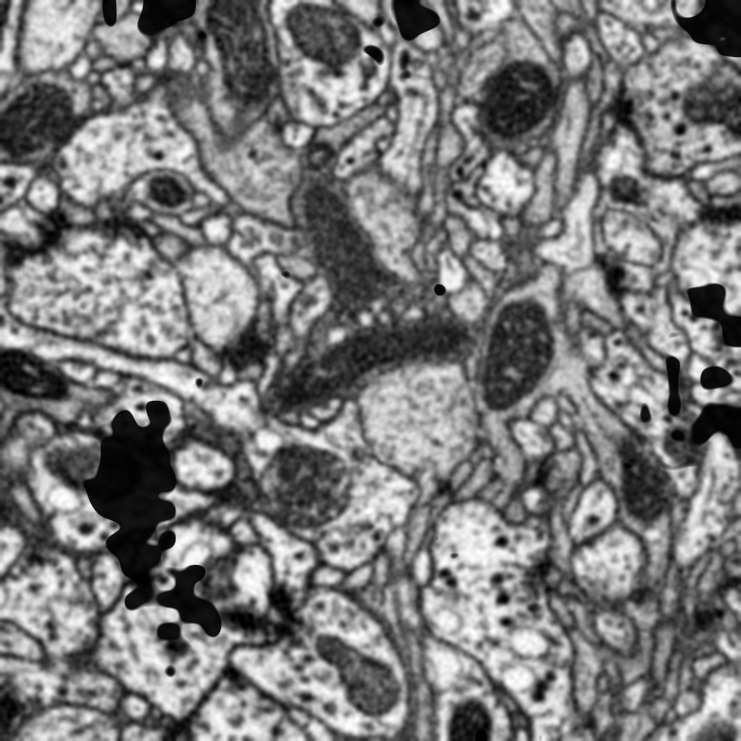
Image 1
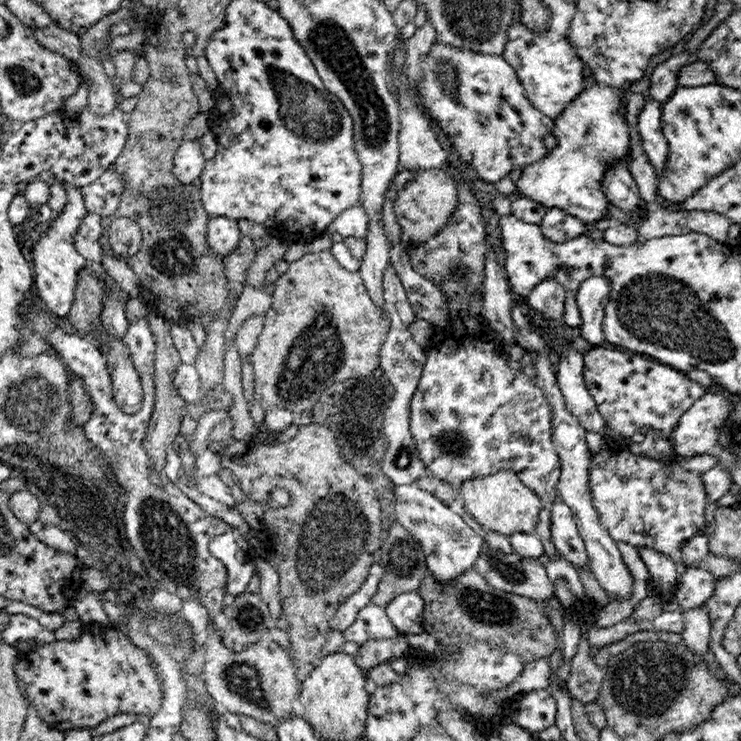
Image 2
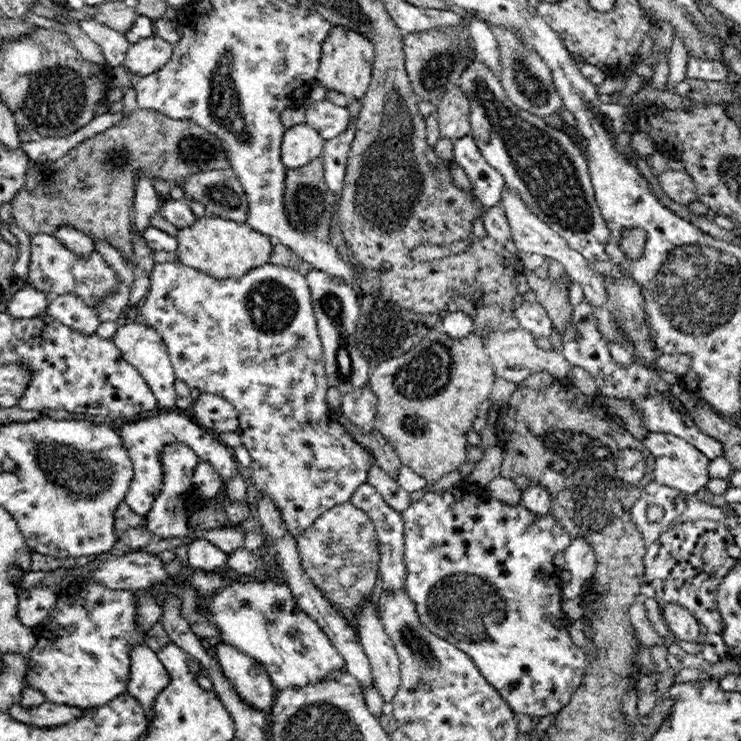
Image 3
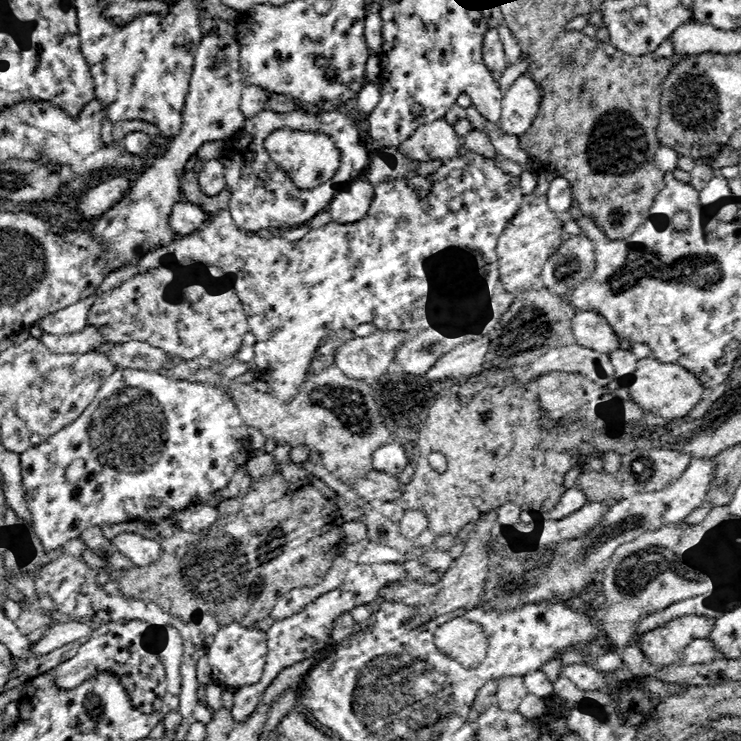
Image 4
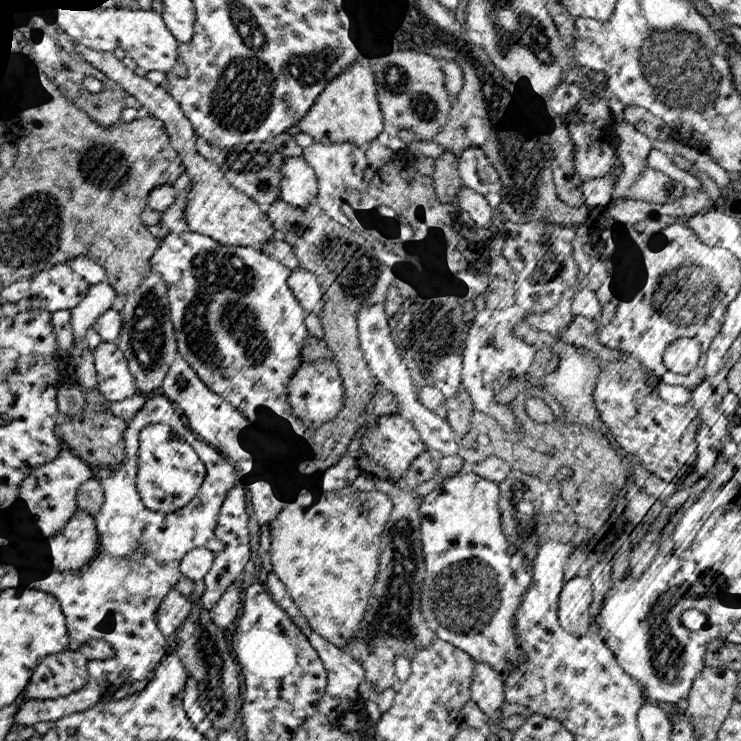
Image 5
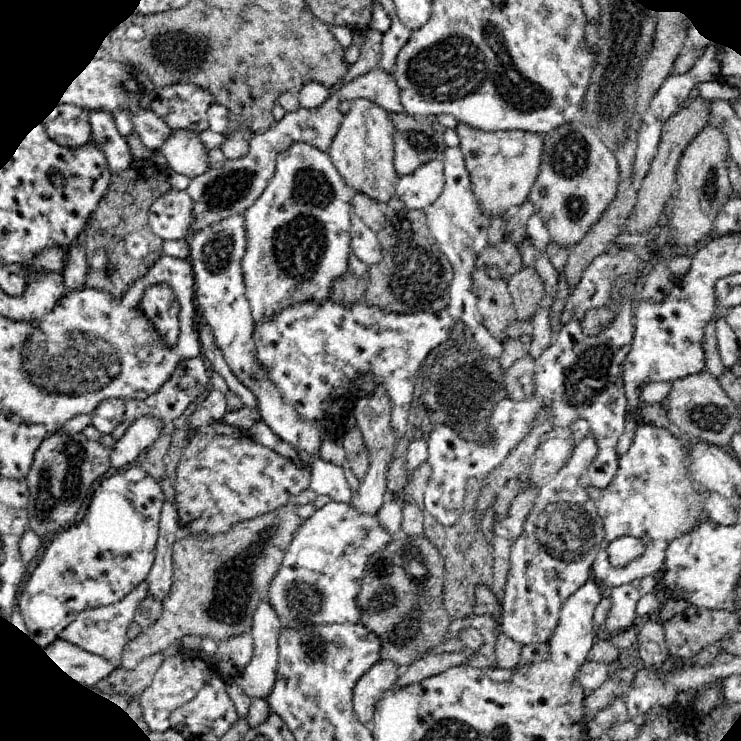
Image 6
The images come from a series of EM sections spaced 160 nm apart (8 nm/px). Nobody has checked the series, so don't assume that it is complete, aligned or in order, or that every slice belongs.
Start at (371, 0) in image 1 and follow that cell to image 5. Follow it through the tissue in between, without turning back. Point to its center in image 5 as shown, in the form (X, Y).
(348, 111)

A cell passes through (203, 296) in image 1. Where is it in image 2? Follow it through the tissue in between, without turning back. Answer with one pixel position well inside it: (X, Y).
(500, 503)

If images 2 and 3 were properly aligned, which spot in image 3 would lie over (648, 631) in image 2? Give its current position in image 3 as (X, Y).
(57, 155)

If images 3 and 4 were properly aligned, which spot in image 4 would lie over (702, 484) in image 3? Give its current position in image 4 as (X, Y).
(210, 682)

